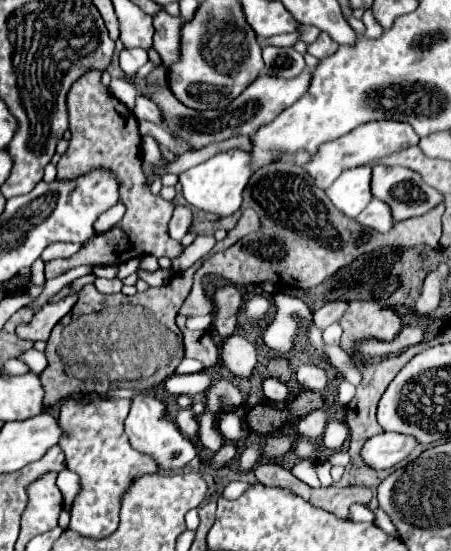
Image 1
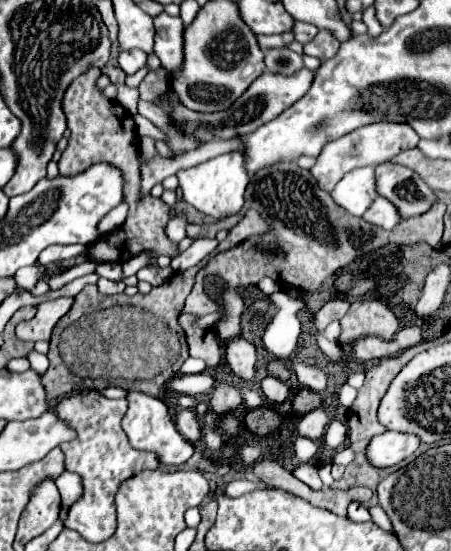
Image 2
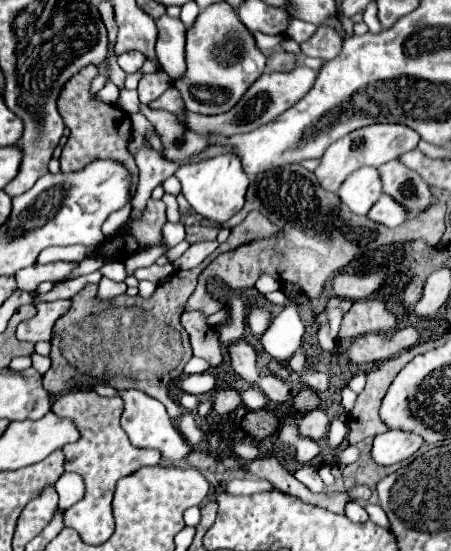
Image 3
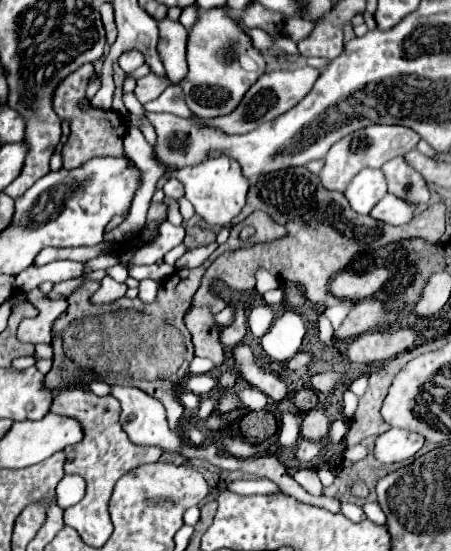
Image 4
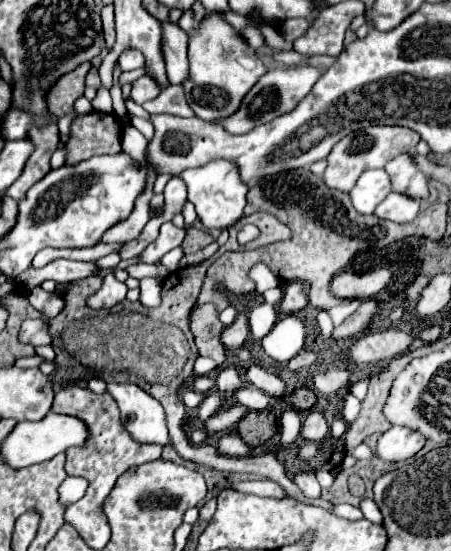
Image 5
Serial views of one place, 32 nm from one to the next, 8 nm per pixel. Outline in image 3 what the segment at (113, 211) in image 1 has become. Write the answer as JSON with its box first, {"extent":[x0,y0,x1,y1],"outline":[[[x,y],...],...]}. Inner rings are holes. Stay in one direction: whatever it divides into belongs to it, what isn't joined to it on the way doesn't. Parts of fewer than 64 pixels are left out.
{"extent":[102,204,130,236],"outline":[[[126,204],[126,206],[122,206],[120,210],[112,212],[112,214],[106,218],[106,222],[102,224],[102,232],[104,232],[104,236],[114,234],[114,232],[124,224],[124,220],[128,220],[128,216],[130,216],[130,204]]]}

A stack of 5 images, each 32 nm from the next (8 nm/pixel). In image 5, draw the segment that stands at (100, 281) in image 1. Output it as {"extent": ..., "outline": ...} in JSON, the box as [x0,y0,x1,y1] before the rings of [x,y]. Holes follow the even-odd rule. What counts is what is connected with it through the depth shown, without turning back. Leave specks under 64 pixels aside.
{"extent":[88,272,128,309],"outline":[[[108,272],[104,276],[104,280],[102,280],[102,288],[88,298],[88,306],[92,309],[110,309],[114,304],[118,304],[120,300],[126,298],[126,292],[128,292],[126,284],[124,282],[118,282],[112,276],[112,272]]]}

